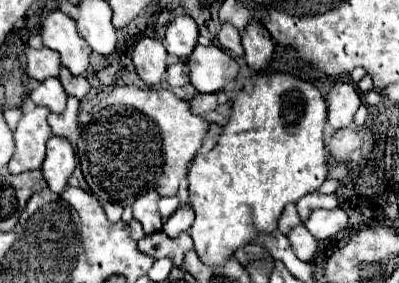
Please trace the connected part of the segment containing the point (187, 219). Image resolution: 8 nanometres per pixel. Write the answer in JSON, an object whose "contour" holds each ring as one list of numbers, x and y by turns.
{"contour":[[188,198,178,206,178,210,166,220,163,225,163,232,170,238,176,238,180,233,185,232,194,222,194,210,190,208]]}

